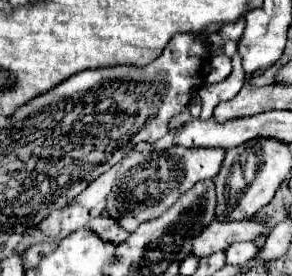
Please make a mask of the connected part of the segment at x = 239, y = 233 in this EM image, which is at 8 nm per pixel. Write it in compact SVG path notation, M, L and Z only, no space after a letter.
M258 220L212 222L198 236L192 238L192 254L204 258L218 250L226 250L232 242L254 240L260 234L262 234L262 222Z

